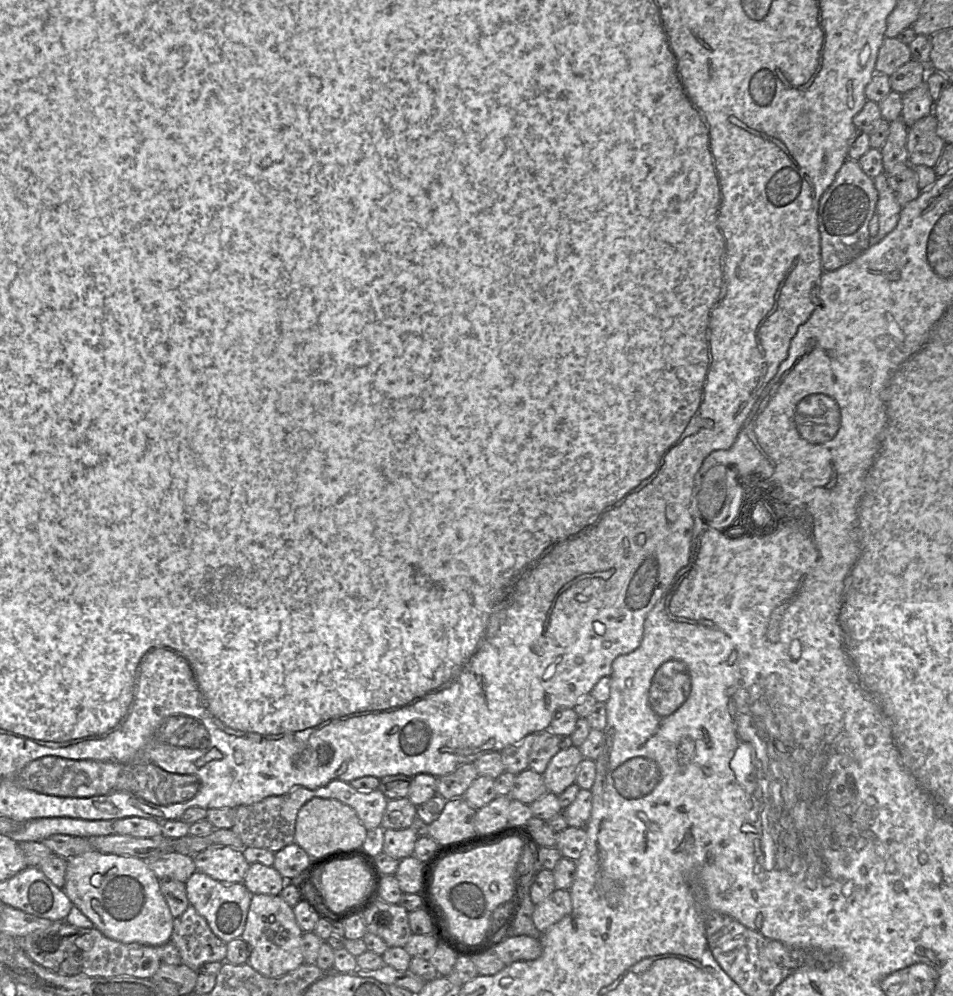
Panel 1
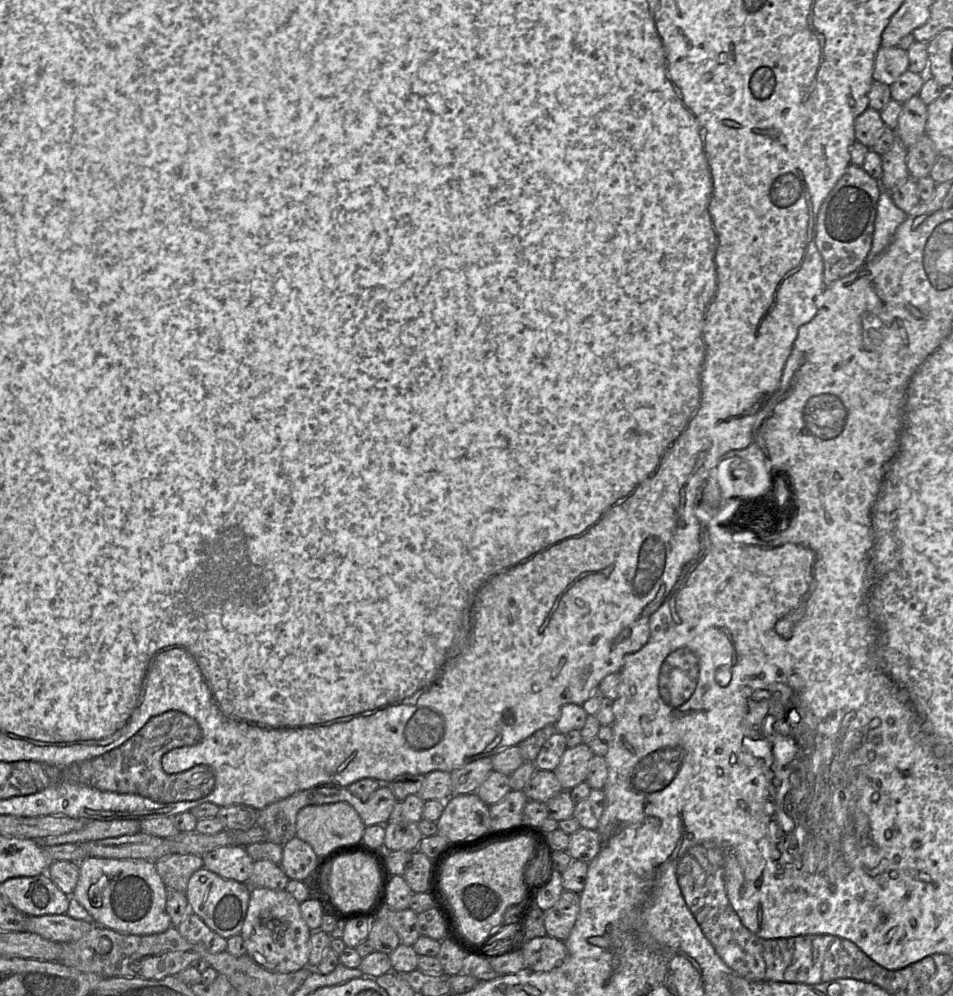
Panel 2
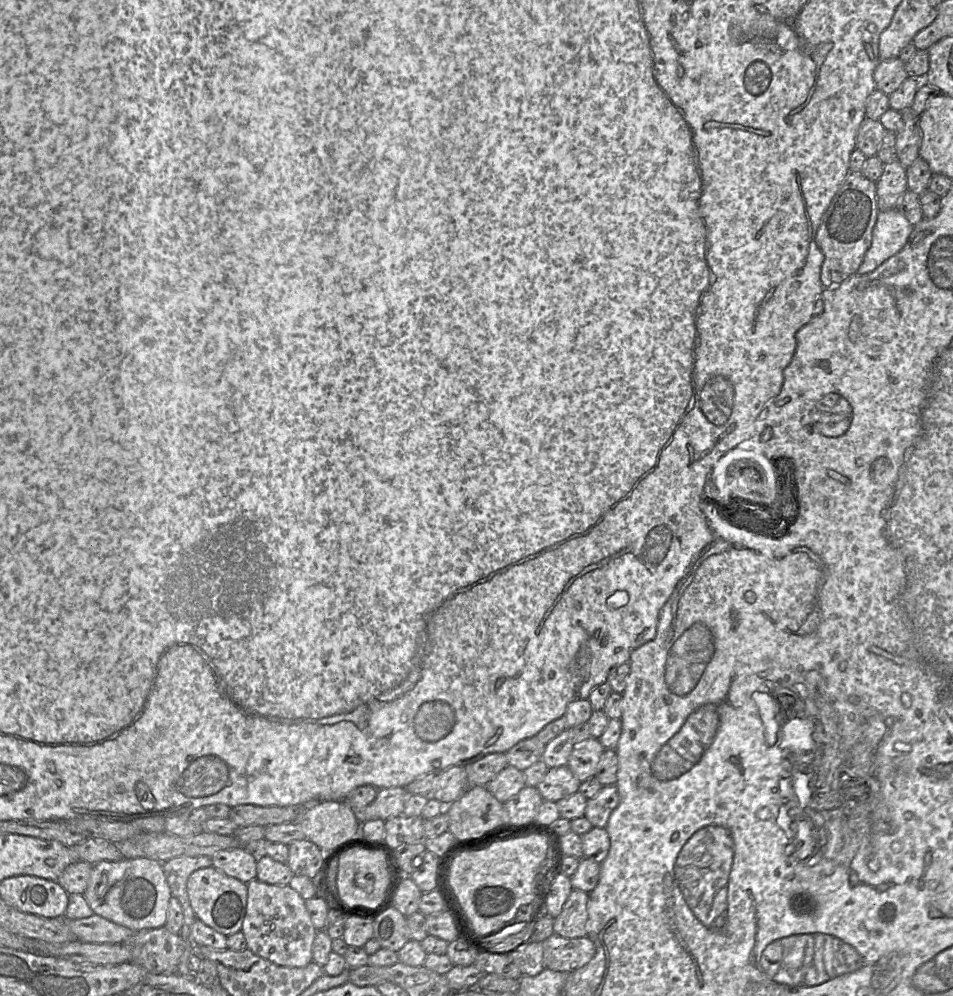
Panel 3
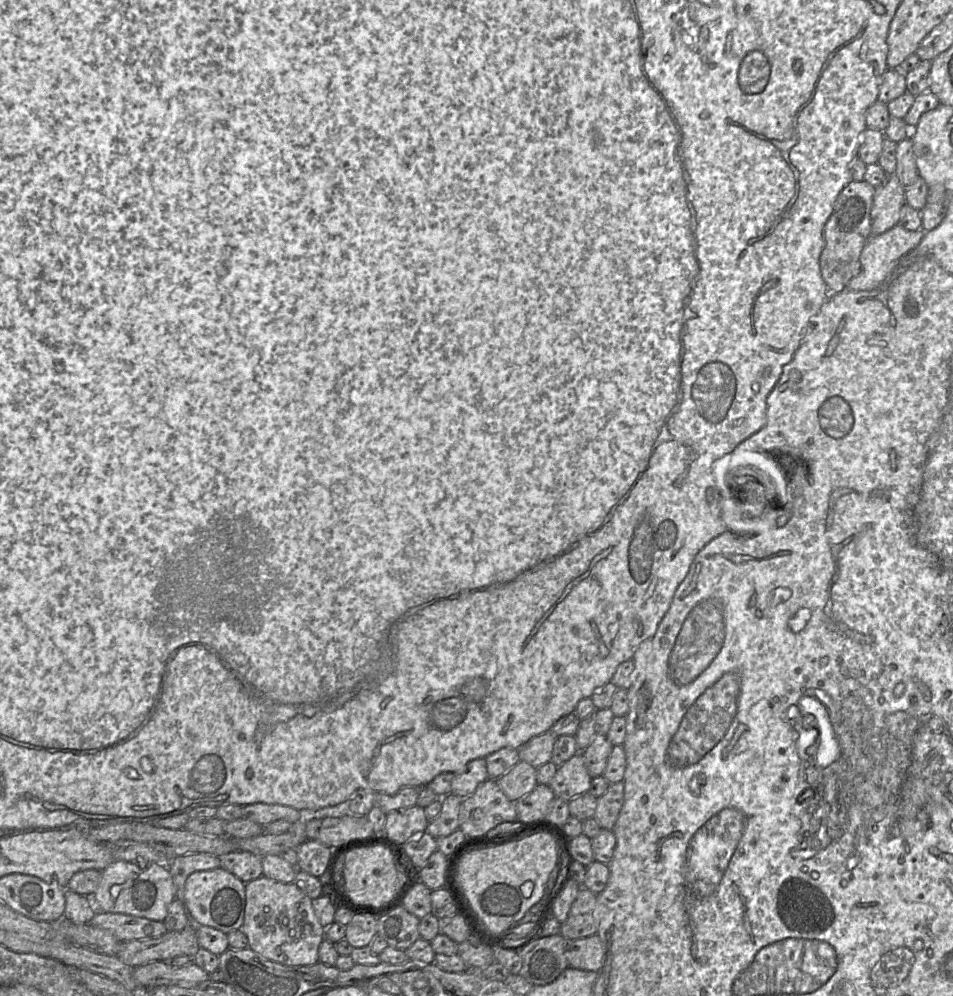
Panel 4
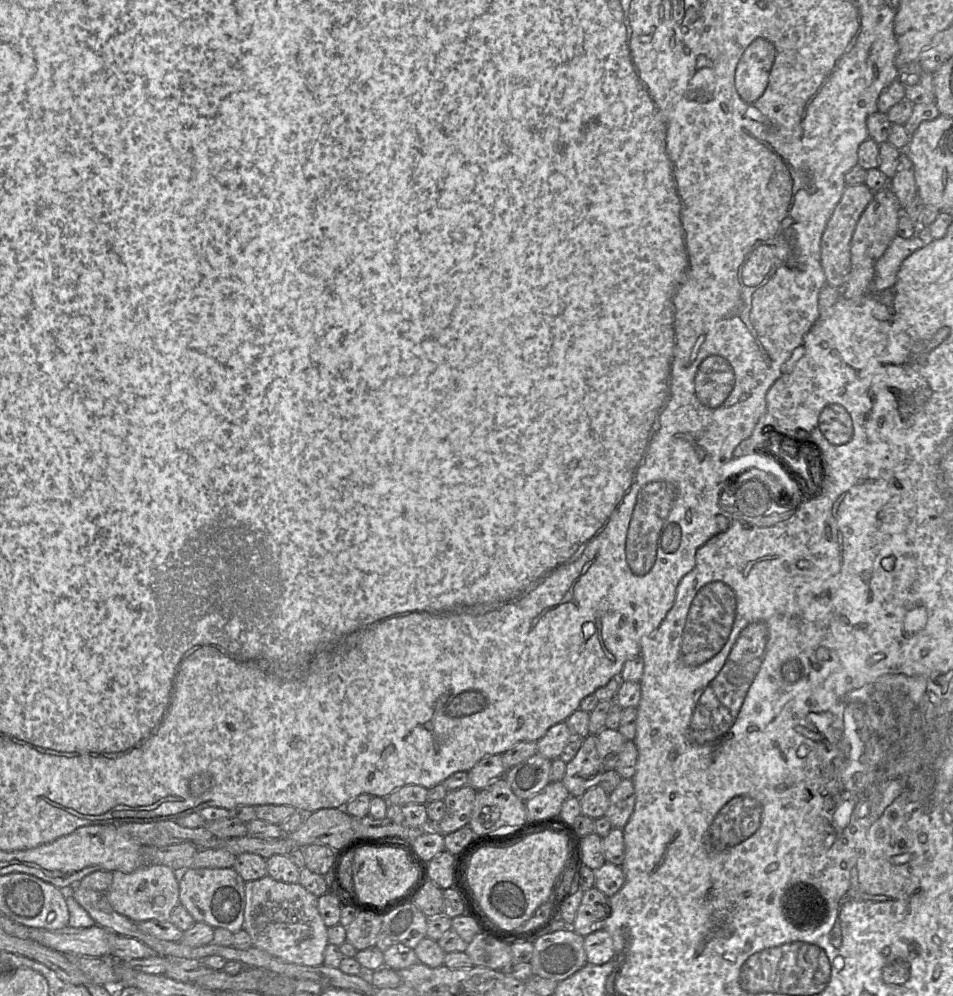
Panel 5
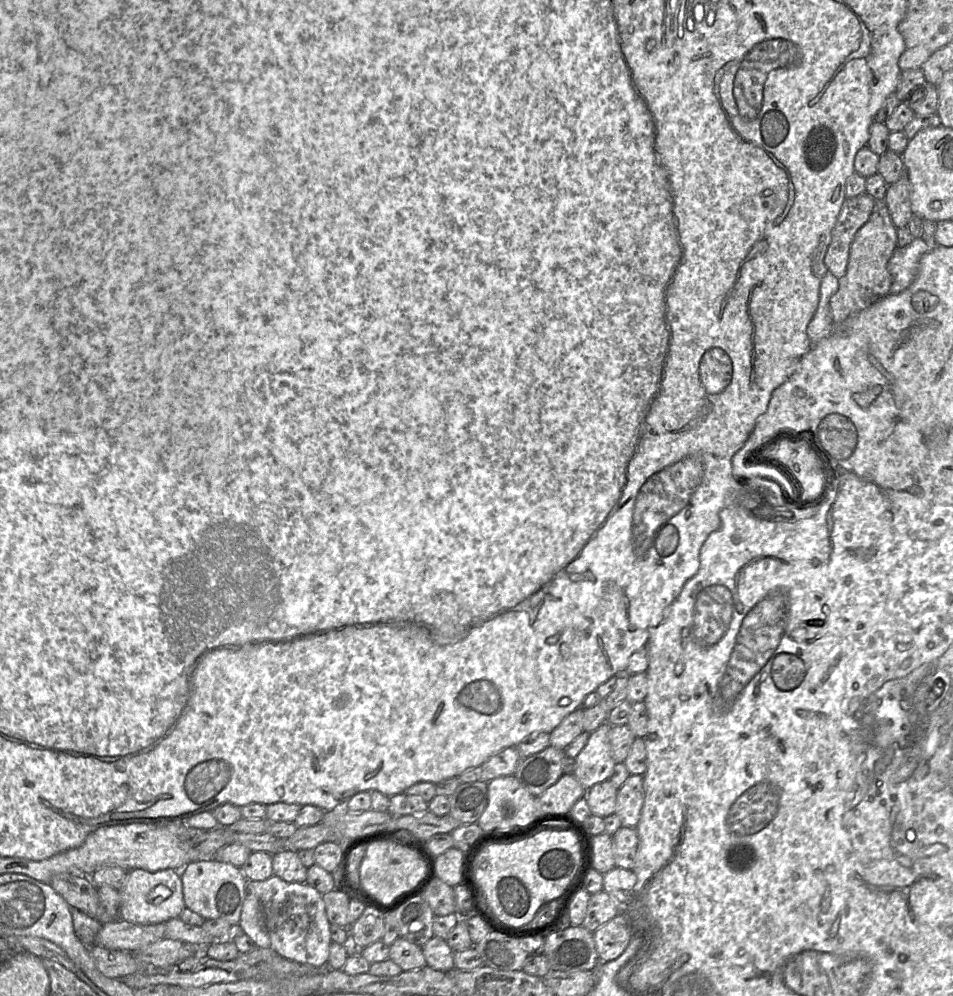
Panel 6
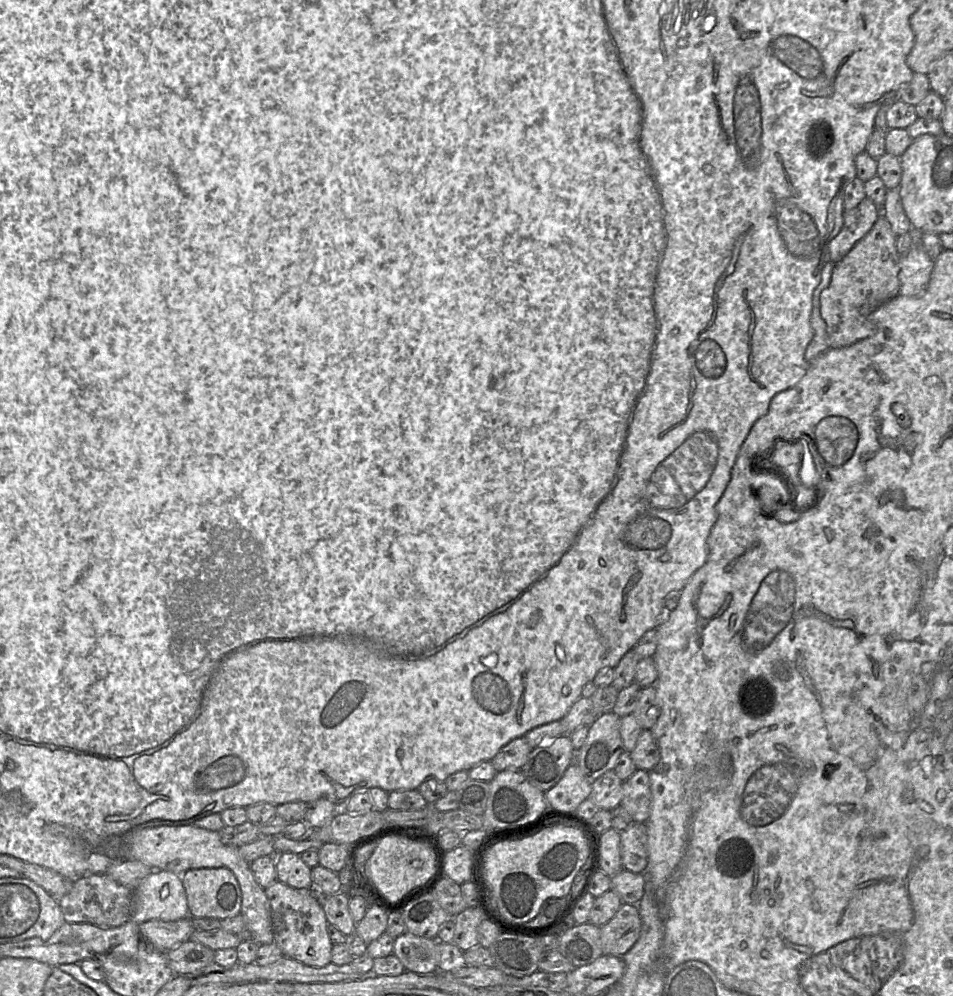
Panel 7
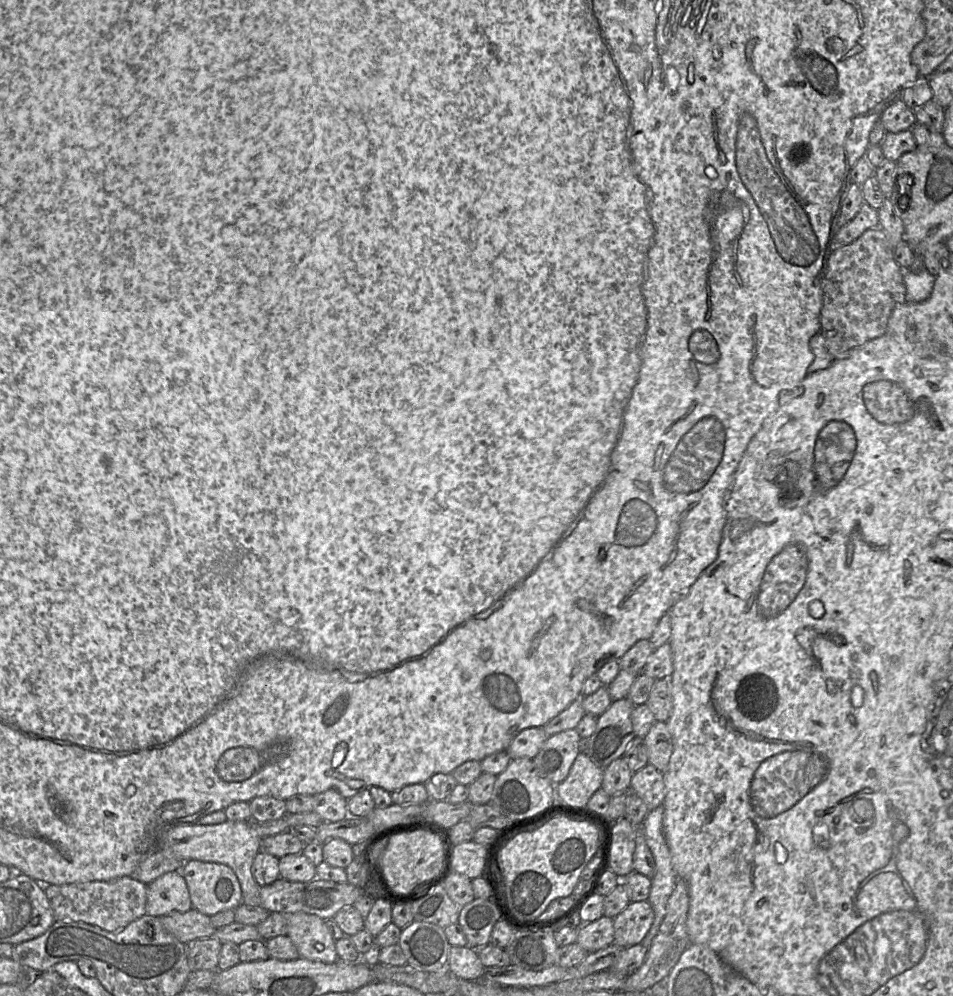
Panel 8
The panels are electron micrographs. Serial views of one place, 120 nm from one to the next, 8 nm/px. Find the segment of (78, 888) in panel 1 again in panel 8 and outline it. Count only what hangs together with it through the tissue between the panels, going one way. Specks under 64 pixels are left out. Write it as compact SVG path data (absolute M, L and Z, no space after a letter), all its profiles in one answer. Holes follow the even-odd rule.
M180 871L167 872L147 884L147 915L161 917L189 909L192 909L192 904Z

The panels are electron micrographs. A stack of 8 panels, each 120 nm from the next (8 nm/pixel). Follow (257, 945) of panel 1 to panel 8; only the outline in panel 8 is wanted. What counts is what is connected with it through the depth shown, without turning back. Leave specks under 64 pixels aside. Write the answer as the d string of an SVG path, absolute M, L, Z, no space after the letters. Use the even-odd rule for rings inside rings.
M303 912L284 913L287 920L287 936L296 946L299 956L327 964L338 960L335 942L325 920Z

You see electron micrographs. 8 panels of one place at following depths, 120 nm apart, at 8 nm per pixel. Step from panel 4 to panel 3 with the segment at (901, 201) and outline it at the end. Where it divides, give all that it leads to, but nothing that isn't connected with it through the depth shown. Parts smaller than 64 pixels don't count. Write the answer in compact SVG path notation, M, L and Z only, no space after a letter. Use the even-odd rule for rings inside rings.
M897 159L883 164L882 175L876 182L878 210L896 209L899 200L906 191L906 168Z

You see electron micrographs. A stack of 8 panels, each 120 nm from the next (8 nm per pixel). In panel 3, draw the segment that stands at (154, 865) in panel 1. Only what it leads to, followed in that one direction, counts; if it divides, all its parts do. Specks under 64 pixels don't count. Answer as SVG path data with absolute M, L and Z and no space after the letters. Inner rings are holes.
M178 856L169 859L162 865L171 894L179 900L183 912L183 925L179 936L184 941L184 951L178 964L177 973L194 980L194 975L188 968L188 962L190 956L195 953L195 945L191 940L190 931L196 915L190 905L186 883L192 872L212 866L212 859L209 856Z

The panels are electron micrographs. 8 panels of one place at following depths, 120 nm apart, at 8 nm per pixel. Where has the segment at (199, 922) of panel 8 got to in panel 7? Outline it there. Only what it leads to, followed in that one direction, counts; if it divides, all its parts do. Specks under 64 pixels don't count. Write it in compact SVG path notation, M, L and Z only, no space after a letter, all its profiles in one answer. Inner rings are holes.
M190 916L175 921L145 921L139 924L139 929L149 943L164 951L190 940L195 930Z

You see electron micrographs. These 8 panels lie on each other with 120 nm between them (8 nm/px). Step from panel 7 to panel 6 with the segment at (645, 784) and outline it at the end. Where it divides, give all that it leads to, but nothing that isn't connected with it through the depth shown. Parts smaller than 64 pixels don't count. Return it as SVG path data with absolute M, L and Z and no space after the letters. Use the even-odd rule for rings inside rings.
M632 775L618 789L615 813L619 816L623 827L638 825L644 804L644 784L642 775Z

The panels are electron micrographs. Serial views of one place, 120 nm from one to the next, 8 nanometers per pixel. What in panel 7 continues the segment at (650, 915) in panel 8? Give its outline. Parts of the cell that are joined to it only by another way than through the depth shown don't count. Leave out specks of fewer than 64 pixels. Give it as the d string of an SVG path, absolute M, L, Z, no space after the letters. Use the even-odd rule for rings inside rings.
M622 903L614 917L601 927L603 955L623 956L640 937L638 905Z

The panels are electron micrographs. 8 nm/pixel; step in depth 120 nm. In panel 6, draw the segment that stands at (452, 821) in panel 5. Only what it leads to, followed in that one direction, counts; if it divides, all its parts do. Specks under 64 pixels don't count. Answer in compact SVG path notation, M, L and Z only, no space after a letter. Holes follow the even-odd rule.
M485 781L460 783L449 797L449 815L460 824L476 823L488 804L488 787Z

